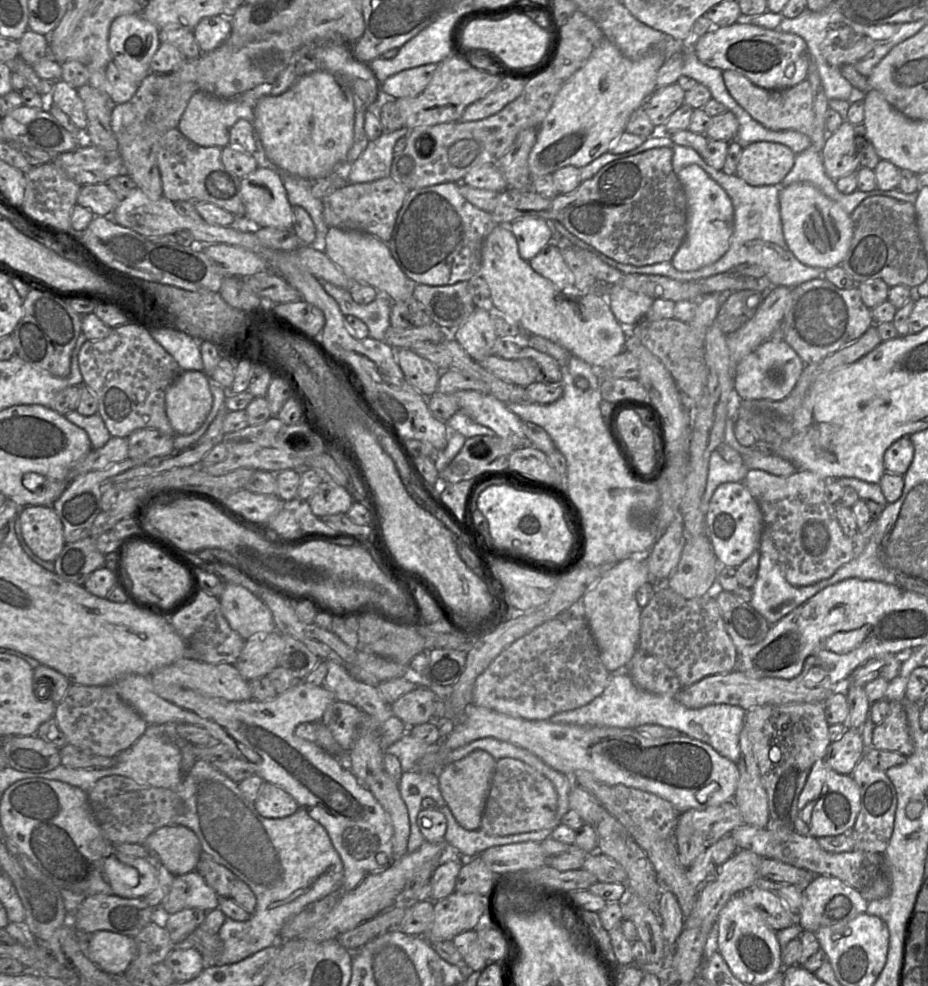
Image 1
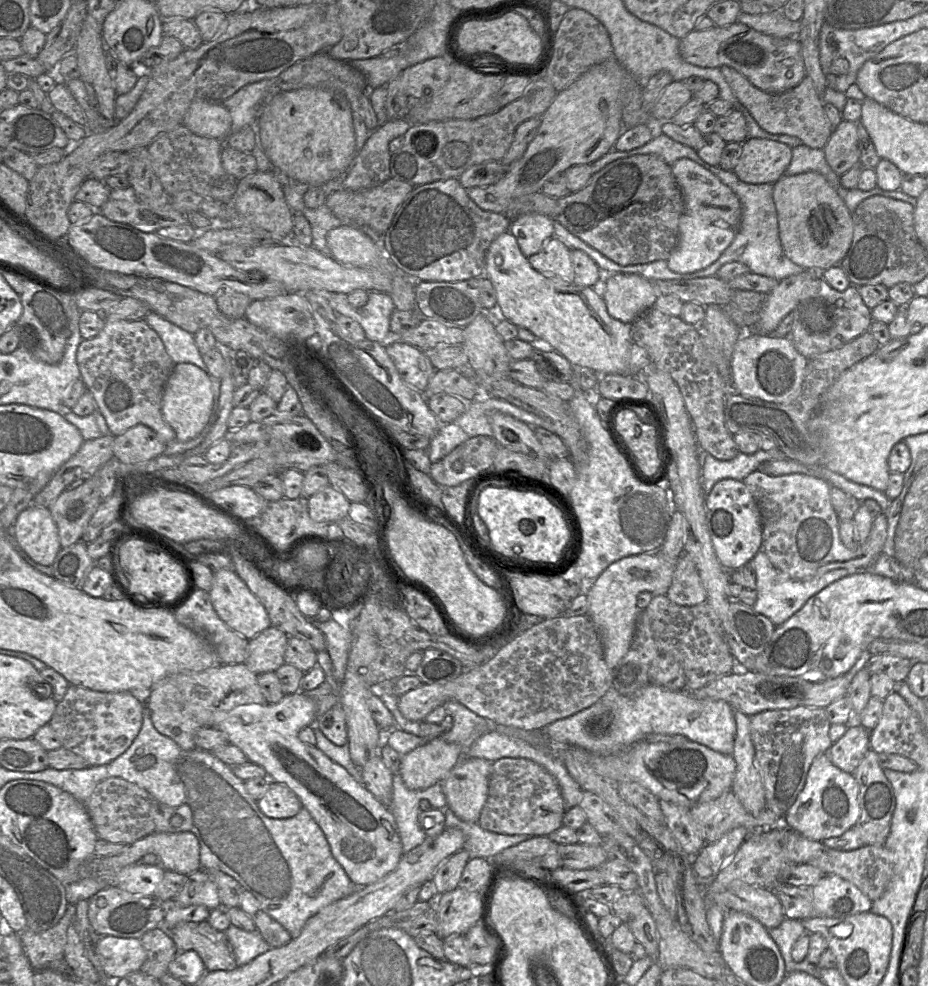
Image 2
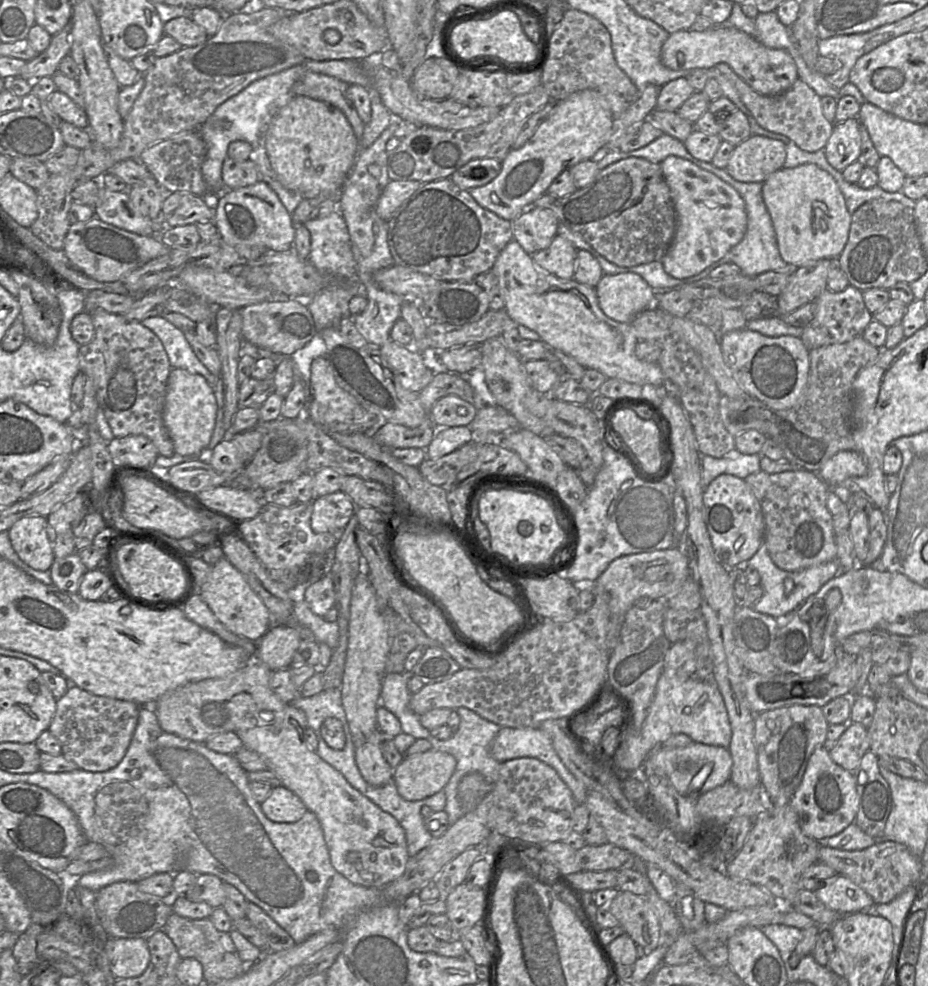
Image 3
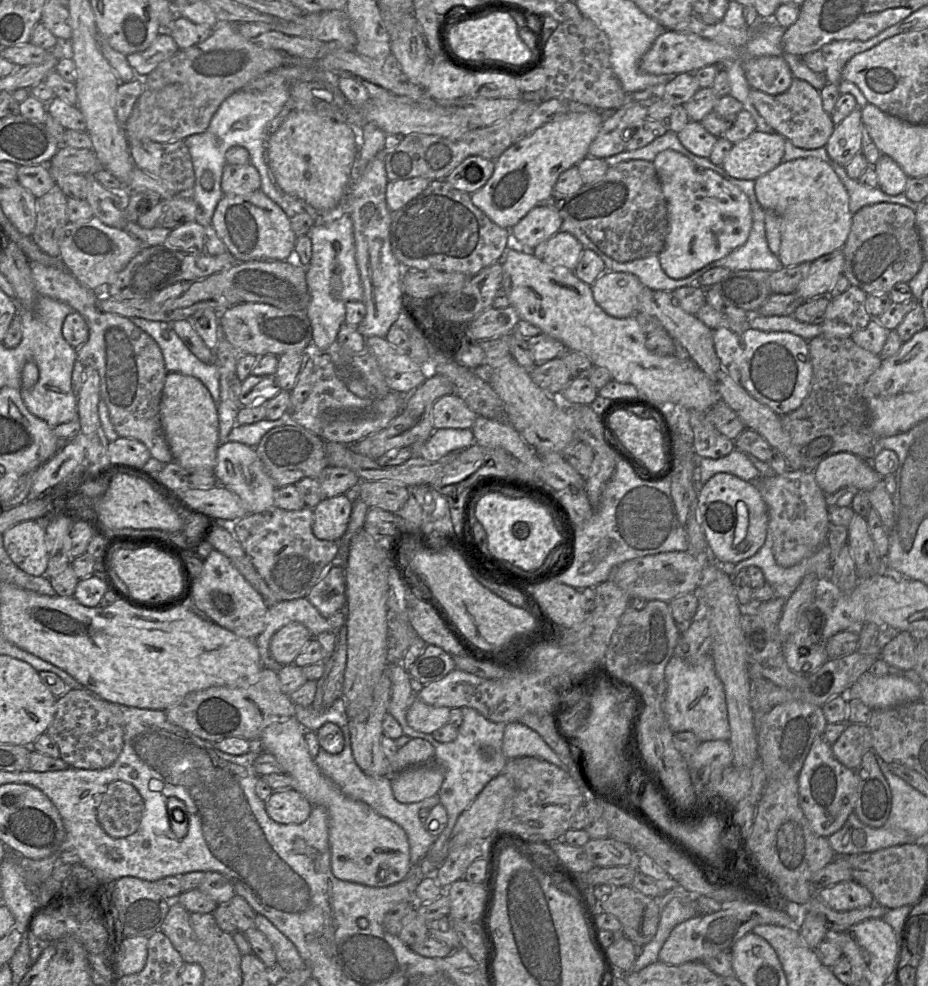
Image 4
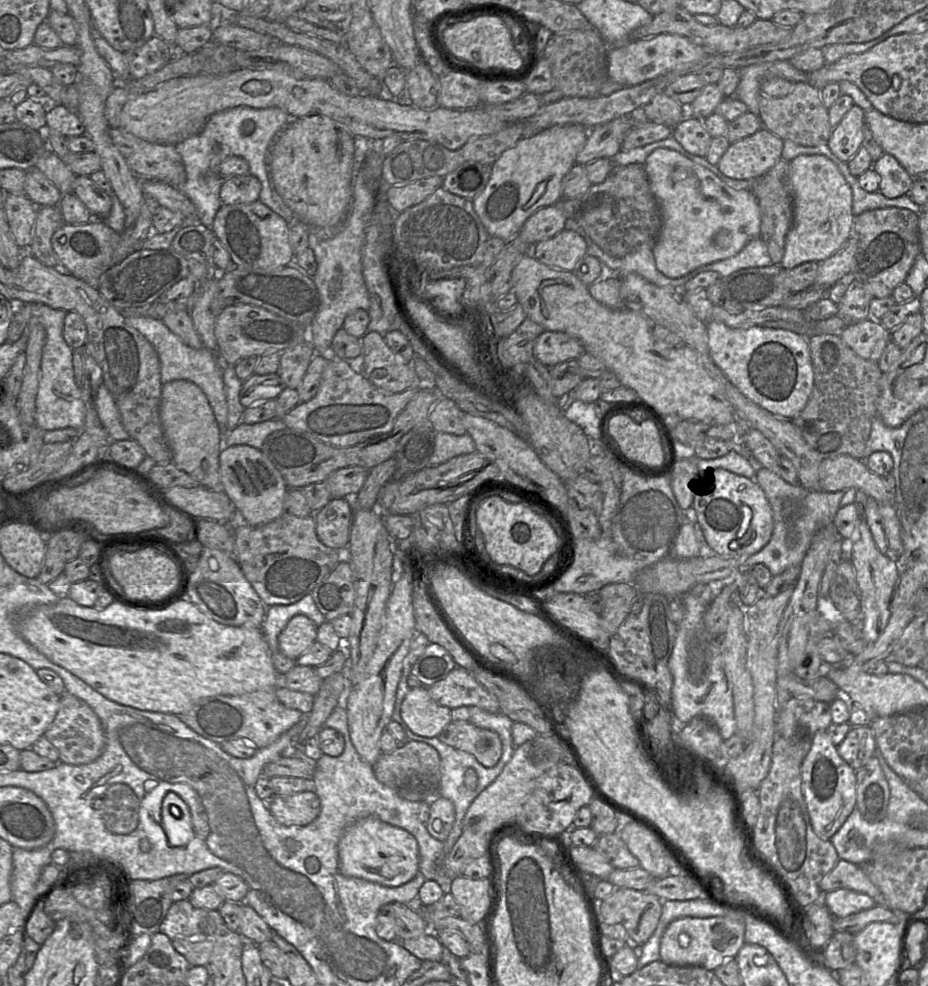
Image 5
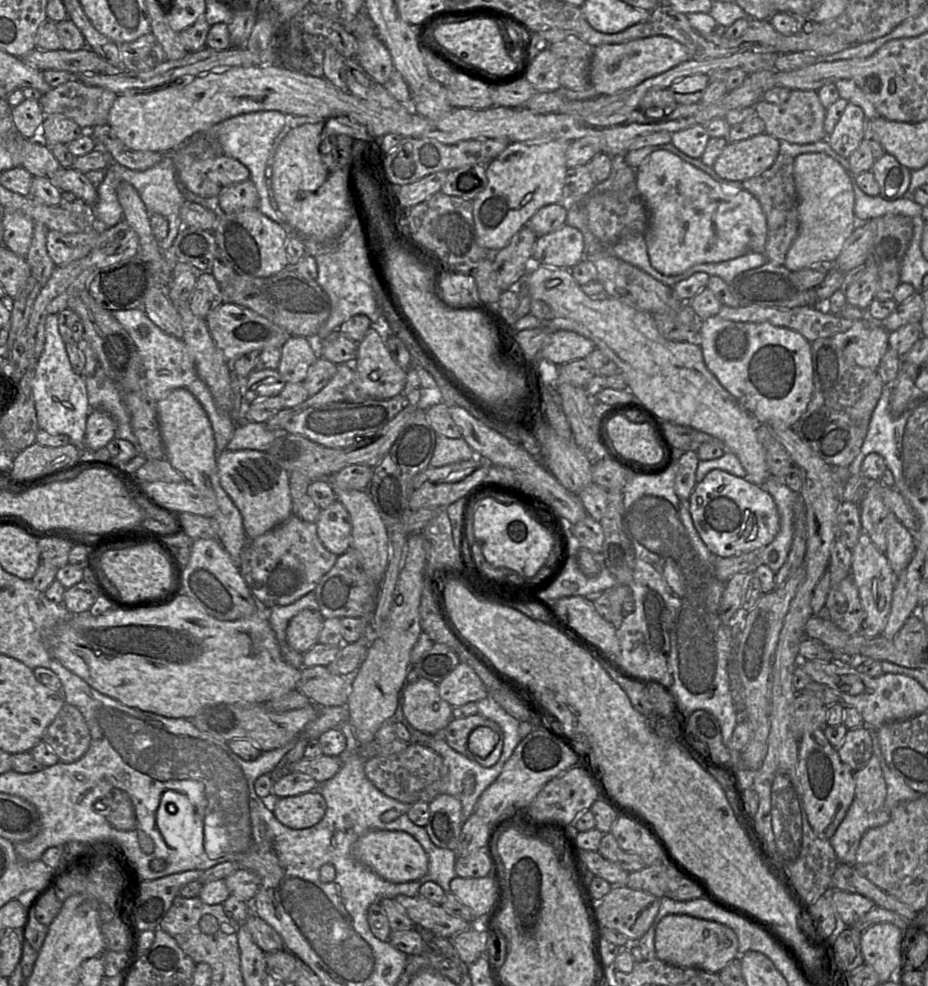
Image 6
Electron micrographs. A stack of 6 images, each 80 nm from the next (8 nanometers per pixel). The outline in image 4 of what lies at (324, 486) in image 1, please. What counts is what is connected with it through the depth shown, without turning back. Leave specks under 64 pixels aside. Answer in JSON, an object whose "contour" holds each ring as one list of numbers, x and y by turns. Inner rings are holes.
{"contour":[[349,494,322,499,313,508,314,535,321,540,338,541,347,530,352,508]]}

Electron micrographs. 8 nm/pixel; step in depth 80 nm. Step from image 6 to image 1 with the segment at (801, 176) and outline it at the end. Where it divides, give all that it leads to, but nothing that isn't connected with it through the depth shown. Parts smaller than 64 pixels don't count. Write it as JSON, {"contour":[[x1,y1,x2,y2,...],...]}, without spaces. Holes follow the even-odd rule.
{"contour":[[807,182,780,187,780,216,786,244,803,264,823,271,841,265,852,239,851,215,842,206]]}

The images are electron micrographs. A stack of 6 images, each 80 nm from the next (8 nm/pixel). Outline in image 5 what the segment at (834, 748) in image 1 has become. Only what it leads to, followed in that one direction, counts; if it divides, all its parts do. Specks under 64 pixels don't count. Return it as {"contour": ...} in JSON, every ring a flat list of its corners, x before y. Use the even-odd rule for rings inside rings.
{"contour":[[869,726,851,727,836,748,840,757,857,770,874,755,876,743,873,731]]}

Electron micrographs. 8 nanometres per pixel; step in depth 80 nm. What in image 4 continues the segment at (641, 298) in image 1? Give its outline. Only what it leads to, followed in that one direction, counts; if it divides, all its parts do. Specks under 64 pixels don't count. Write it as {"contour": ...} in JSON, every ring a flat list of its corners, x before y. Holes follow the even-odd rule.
{"contour":[[606,267,591,285,598,306,614,318,628,318,637,313,638,296,644,285,633,274,611,272]]}

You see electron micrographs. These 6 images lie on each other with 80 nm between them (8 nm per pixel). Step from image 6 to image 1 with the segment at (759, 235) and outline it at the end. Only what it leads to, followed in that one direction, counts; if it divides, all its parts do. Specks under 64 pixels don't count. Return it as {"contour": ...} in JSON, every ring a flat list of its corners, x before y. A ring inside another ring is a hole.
{"contour":[[688,165,677,177,687,199,687,232,670,262,679,271,695,271,713,264,729,249,734,232,734,209,726,191,700,166]]}

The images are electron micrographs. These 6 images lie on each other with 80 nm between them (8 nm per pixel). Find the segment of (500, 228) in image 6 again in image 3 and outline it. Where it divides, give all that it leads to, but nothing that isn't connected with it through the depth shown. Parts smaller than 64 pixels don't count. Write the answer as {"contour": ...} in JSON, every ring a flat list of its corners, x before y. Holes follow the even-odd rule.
{"contour":[[585,89,555,102,532,137,522,147,511,149,507,153,501,162,499,174,486,185,469,190,481,207,503,219,513,221,546,193,563,170,591,159,598,149,606,145,614,118,609,103,601,93]]}

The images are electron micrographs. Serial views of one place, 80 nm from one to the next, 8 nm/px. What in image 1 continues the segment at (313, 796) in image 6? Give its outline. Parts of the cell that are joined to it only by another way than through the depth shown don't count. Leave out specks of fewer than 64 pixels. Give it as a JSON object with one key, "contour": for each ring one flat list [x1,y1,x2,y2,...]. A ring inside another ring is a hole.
{"contour":[[264,782,256,800,253,802,257,812,265,818,284,818,299,809,294,798,282,788]]}

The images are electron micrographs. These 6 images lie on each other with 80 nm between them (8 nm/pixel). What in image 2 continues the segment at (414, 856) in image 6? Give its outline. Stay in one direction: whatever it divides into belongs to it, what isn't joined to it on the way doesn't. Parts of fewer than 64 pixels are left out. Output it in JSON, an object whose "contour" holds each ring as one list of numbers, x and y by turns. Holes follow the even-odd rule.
{"contour":[[303,691,288,694,278,703,240,705,228,712,213,715,213,728,222,731,229,744,235,745,248,761,264,768,267,777,288,787,301,801,323,831,335,860,356,887,375,883,396,869,403,856,402,843,393,814,341,765,332,761,319,748,302,742,299,731,317,719,315,701]]}

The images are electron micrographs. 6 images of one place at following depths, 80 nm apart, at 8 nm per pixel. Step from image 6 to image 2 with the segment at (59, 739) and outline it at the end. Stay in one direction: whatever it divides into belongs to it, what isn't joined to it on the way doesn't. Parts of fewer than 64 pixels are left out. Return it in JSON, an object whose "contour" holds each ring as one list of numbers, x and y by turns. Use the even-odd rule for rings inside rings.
{"contour":[[70,685,64,698,57,703,50,726,62,742,62,747,86,760,89,766,109,764,123,754,137,737,146,711,145,704,129,692,97,692]]}

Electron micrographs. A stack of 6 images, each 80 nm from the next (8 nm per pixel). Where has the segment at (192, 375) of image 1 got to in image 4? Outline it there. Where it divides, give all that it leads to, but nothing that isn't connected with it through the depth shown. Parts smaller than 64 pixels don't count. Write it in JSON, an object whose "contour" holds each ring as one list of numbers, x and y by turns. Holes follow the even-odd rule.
{"contour":[[179,372,167,373,159,413,173,461,185,468,214,471,219,446,218,411,208,388,201,380]]}

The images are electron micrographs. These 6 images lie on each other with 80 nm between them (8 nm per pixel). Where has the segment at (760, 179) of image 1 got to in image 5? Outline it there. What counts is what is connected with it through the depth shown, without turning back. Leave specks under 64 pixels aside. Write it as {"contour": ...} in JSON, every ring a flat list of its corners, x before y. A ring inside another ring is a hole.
{"contour":[[765,128,729,145,717,168,727,177,756,180,782,158,783,140]]}

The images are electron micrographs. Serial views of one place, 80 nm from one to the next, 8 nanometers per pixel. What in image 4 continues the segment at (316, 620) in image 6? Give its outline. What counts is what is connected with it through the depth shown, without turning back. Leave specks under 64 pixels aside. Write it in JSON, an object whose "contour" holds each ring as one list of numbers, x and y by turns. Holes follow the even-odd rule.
{"contour":[[293,621,281,627,270,640,270,653,282,665,294,663,296,657,313,638,302,623]]}

